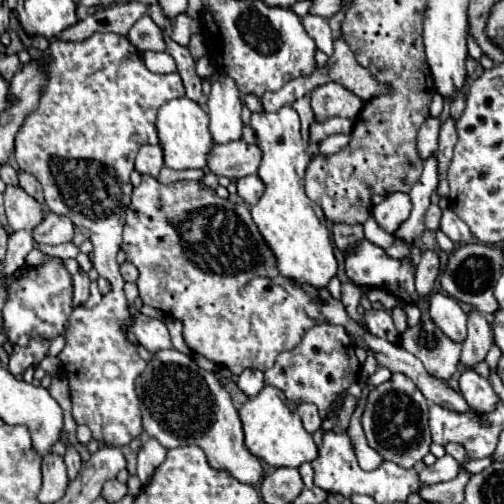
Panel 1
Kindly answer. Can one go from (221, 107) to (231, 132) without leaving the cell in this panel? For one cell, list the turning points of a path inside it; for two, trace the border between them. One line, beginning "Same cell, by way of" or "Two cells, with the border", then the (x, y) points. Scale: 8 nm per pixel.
Same cell, by way of (232, 131)

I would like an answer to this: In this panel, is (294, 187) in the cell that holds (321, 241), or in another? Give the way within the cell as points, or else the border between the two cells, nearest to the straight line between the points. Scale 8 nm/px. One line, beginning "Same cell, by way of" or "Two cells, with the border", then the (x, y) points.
Same cell, by way of (304, 215)

